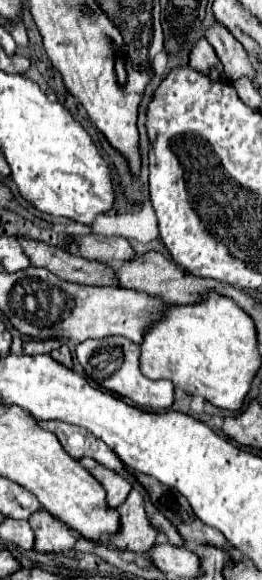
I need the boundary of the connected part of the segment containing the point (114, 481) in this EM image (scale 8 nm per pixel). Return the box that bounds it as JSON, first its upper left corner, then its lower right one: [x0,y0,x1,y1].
[78,458,132,508]

